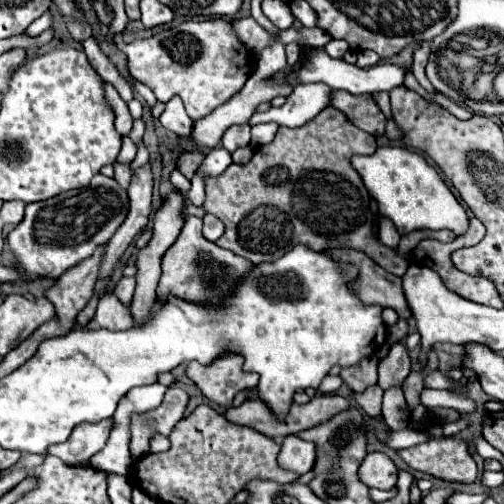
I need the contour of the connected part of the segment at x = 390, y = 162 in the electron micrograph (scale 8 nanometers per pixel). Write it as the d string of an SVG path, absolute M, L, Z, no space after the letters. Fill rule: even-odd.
M379 147L373 155L353 155L351 163L367 191L377 199L379 213L389 217L401 235L415 229L451 229L455 235L465 233L469 223L465 209L423 155L405 147Z

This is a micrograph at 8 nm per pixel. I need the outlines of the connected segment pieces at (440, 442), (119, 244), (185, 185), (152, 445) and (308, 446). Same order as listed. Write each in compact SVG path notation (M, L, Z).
M431 437L427 443L401 449L403 461L421 473L429 473L451 483L475 483L477 463L467 451L467 443L455 437Z
M143 165L133 173L131 185L129 185L129 213L123 225L117 229L117 233L109 239L107 251L99 269L99 277L111 275L113 263L123 255L123 251L129 247L129 243L135 239L137 233L141 233L143 227L147 227L151 217L151 191L153 191L153 175L151 167Z
M176 168L170 174L170 181L182 193L189 191L190 181Z
M155 433L155 435L151 437L151 441L149 441L149 449L151 449L151 453L159 453L159 451L167 451L169 447L171 447L169 439L167 439L165 435L159 435L159 433Z
M297 435L285 437L285 441L281 445L281 453L277 457L277 463L281 463L281 469L303 475L303 473L311 471L313 461L315 461L315 445L313 443L303 441Z

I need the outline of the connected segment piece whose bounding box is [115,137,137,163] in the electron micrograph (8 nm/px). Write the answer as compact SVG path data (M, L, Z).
M125 137L123 139L123 147L121 147L121 151L119 151L119 155L117 155L117 161L115 163L121 163L121 161L131 161L133 157L135 157L135 153L137 153L137 147Z

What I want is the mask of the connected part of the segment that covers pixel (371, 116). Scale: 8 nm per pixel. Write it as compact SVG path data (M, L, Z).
M333 91L331 105L335 109L343 111L349 117L349 121L353 121L353 125L371 133L373 137L385 135L387 119L369 93L367 95L351 95L345 91Z

